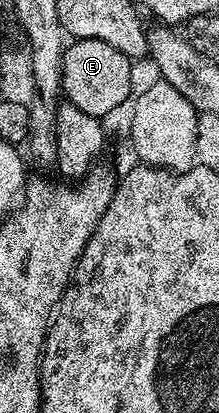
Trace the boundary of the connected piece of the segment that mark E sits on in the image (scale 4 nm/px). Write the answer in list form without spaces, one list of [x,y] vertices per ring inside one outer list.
[[[72,39],[63,55],[63,90],[66,103],[85,110],[85,114],[106,118],[123,103],[130,101],[132,61],[121,50],[100,40]]]

